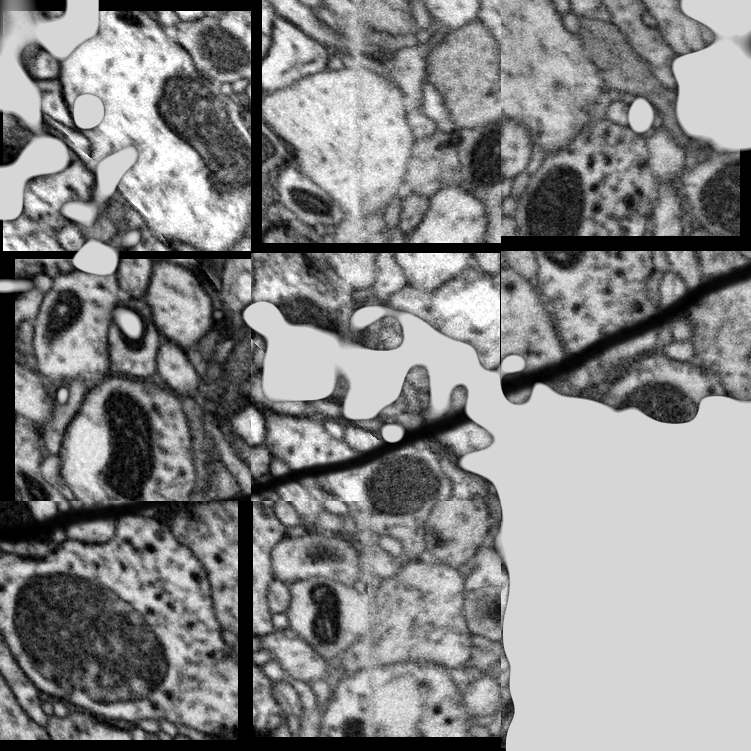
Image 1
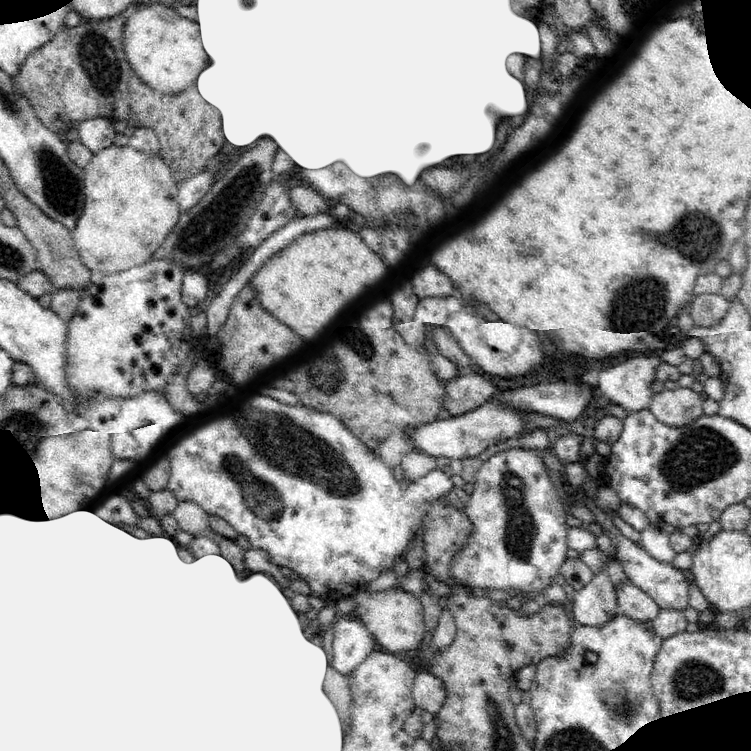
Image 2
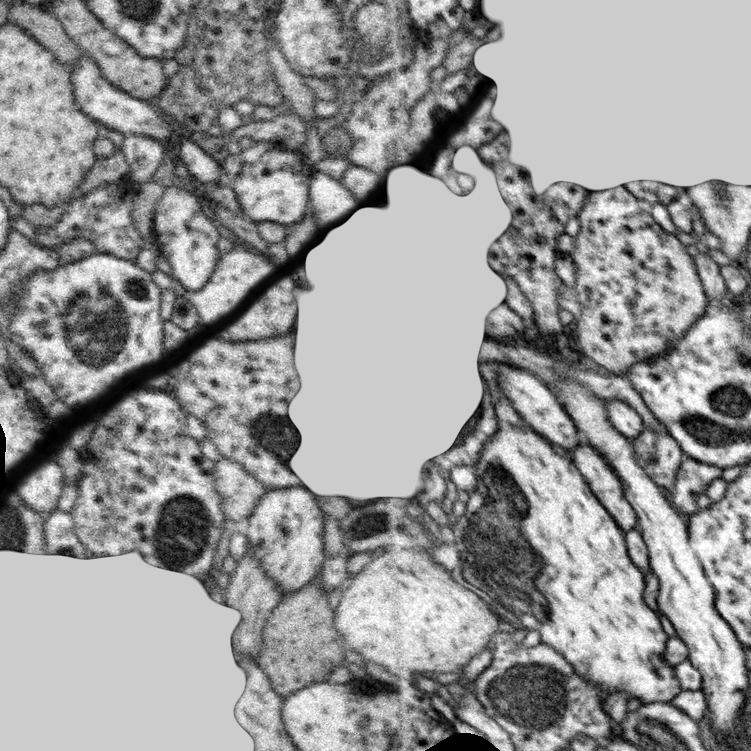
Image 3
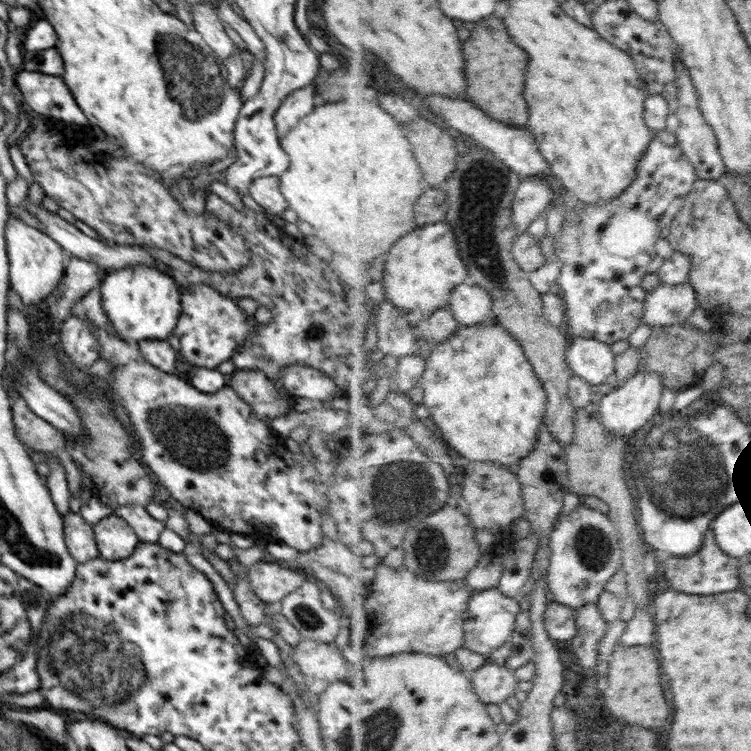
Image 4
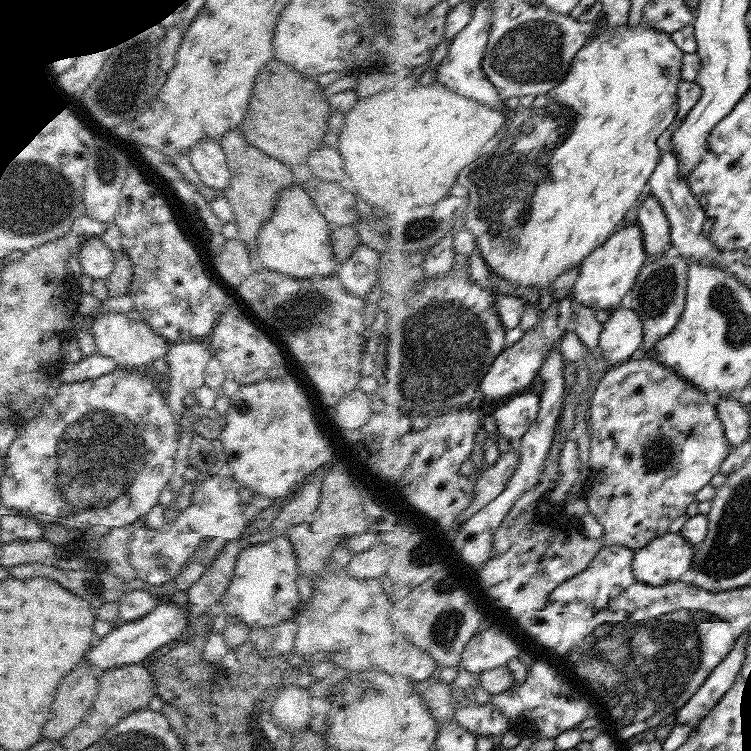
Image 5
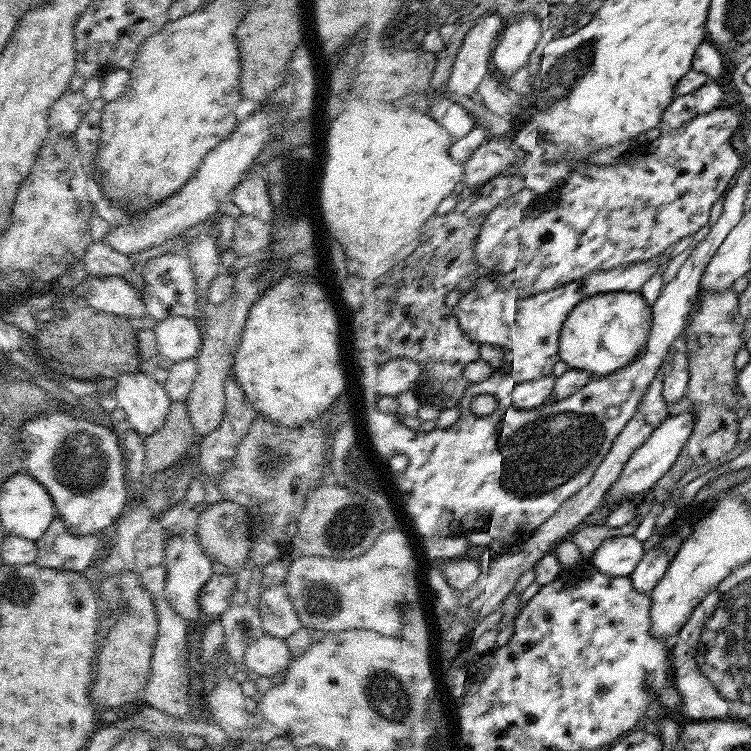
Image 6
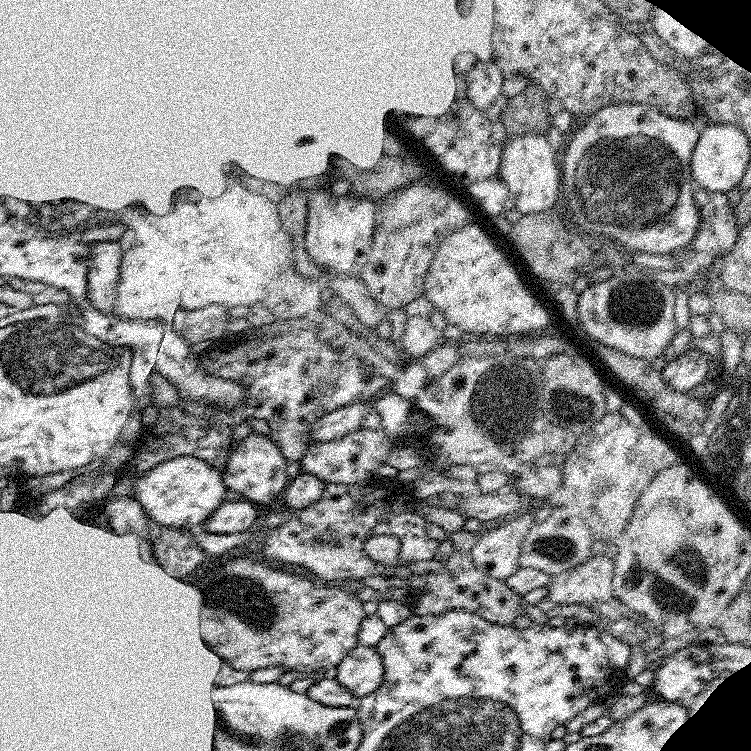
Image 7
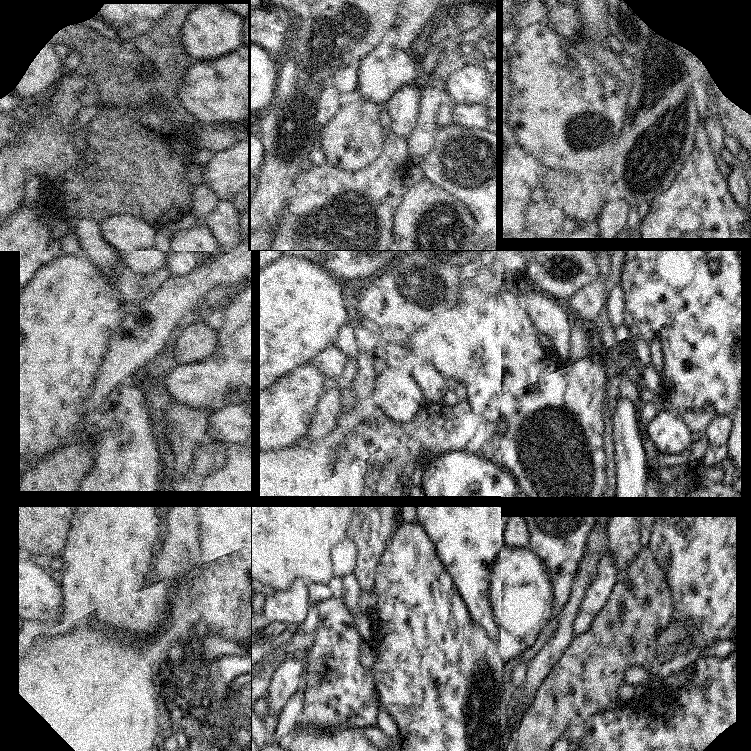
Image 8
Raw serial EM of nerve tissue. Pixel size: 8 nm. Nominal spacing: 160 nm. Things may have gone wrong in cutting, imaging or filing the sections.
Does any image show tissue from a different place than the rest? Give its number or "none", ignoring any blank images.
2

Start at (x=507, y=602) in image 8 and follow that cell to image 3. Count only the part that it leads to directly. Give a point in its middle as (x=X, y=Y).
(x=605, y=485)

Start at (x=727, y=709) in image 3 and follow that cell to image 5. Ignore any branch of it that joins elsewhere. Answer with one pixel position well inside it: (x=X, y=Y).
(x=724, y=42)

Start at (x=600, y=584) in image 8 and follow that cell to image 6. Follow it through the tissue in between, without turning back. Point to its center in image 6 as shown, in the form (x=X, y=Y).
(x=674, y=374)

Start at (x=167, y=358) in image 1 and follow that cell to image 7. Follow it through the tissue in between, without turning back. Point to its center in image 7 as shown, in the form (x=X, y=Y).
(x=238, y=516)

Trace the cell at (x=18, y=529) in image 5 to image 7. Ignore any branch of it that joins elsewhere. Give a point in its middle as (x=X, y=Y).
(x=719, y=231)

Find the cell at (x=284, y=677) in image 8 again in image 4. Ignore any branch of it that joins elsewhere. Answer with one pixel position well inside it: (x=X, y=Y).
(x=209, y=25)

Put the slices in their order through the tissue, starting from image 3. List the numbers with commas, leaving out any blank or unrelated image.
3, 5, 1, 7, 4, 6, 8

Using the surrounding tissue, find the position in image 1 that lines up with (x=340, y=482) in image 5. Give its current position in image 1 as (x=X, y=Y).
(x=455, y=497)

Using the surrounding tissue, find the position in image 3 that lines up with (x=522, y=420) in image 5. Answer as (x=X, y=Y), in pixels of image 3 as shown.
(x=505, y=322)

